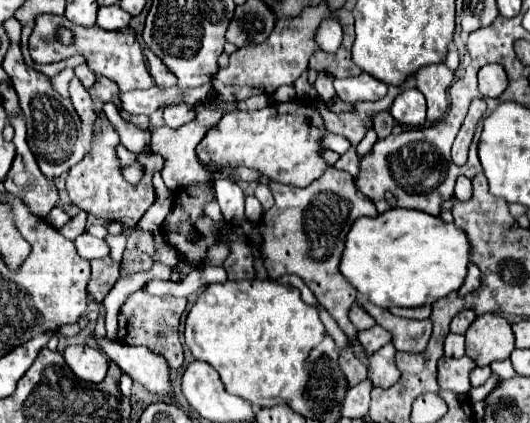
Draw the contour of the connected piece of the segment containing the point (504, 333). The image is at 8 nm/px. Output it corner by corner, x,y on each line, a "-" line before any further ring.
478,315
466,331
466,355
470,355
480,367
490,365
492,361
504,361
510,357
512,351
512,325
502,315

